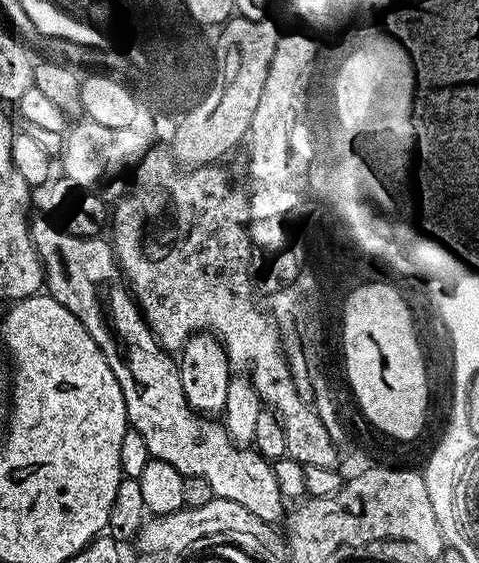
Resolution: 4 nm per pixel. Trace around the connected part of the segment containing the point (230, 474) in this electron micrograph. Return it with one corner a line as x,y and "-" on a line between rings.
33,218
28,224
34,249
38,253
40,263
44,266
44,287
54,301
58,301
80,324
94,337
98,349
106,357
118,385
122,389
122,397
126,401
128,426
133,431
142,433
142,441
146,441
146,449
151,458
166,461
166,465
174,465
178,473
185,477
202,477
202,481
210,484
213,496
225,498
226,501
238,501
250,509
251,513
262,521
273,525
285,518
286,500
279,491
275,469
269,460
263,459
255,449
241,449
232,442
223,422
205,421
186,401
182,393
182,381
177,360
156,342
155,335
148,327
140,308
132,298
126,280
120,274
120,265
116,262
116,252
112,250
107,238
91,235
78,237
64,230
51,218

